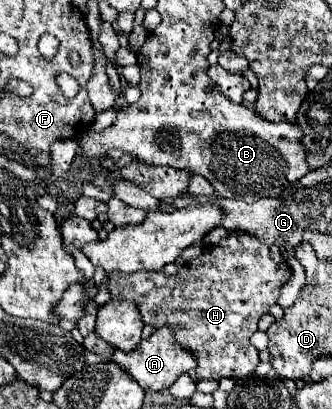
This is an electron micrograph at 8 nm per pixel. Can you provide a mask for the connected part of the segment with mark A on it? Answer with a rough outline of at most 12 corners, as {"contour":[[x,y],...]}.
{"contour":[[161,327],[111,361],[145,391],[169,389],[195,357]]}

